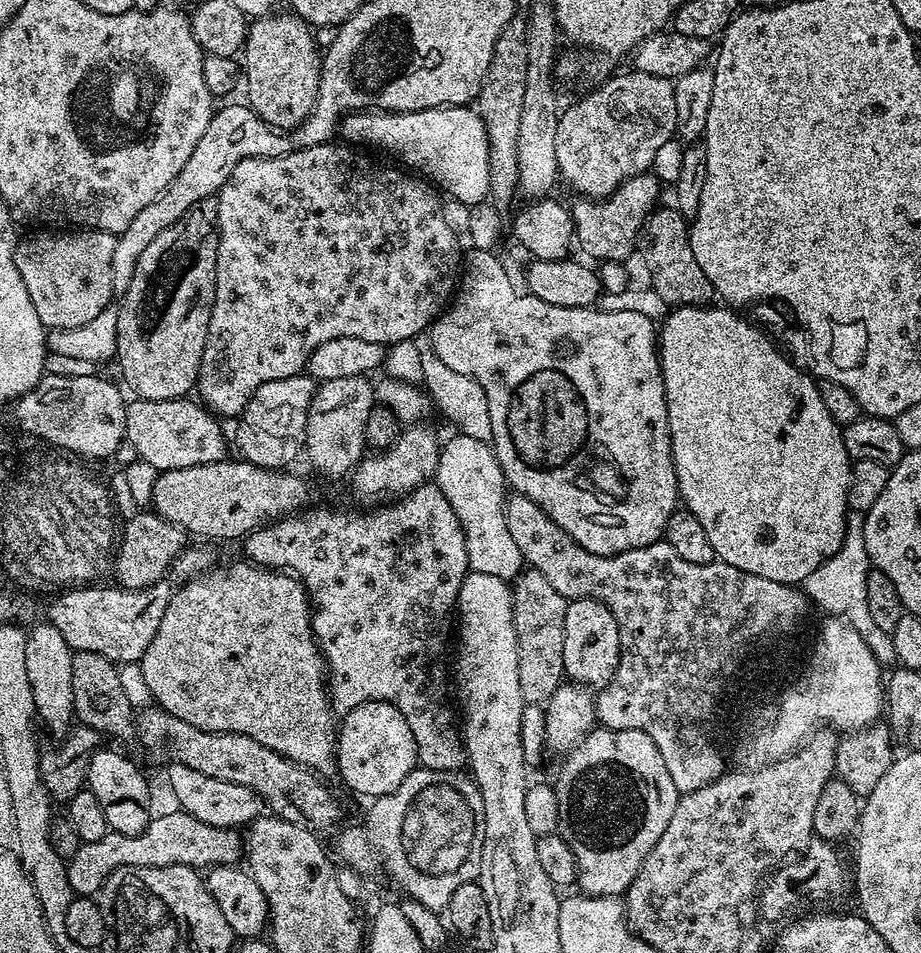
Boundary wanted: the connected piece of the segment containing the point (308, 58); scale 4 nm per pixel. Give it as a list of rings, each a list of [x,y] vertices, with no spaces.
[[[273,11],[266,16],[257,16],[248,25],[248,36],[242,49],[242,84],[248,87],[246,103],[258,113],[271,128],[291,130],[312,115],[312,107],[320,97],[320,65],[322,52],[316,42],[313,29],[291,11]]]

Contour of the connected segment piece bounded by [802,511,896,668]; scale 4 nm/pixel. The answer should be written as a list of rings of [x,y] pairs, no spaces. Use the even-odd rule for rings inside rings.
[[[849,511],[842,546],[804,580],[802,590],[815,607],[818,605],[828,612],[827,615],[847,621],[866,642],[877,663],[882,668],[890,668],[896,664],[891,633],[874,625],[874,618],[870,617],[866,604],[866,578],[871,571],[871,560],[865,544],[864,513]]]

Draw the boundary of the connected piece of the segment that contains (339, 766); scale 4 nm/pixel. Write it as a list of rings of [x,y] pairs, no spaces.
[[[371,700],[350,710],[339,721],[336,769],[350,791],[367,798],[390,794],[402,786],[417,764],[416,743],[410,722],[402,718],[395,703]]]

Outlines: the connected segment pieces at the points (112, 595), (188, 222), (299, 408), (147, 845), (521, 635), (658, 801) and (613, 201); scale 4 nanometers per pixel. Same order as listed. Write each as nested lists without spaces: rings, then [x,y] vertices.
[[[167,579],[159,580],[154,586],[143,588],[142,590],[132,590],[118,587],[115,592],[111,592],[108,587],[103,591],[96,592],[78,592],[76,595],[63,597],[63,603],[56,604],[54,610],[54,619],[56,624],[59,624],[58,630],[62,634],[62,638],[66,638],[66,642],[72,648],[73,653],[77,652],[97,652],[106,657],[106,659],[115,662],[117,665],[123,666],[126,664],[135,664],[141,658],[142,654],[146,654],[146,646],[150,646],[150,641],[153,640],[154,634],[158,634],[158,625],[162,623],[162,614],[166,614],[166,606],[170,602],[172,593],[174,591],[173,585],[168,585]]]
[[[215,199],[203,200],[198,202],[195,208],[191,208],[186,214],[182,214],[182,218],[178,218],[178,222],[174,222],[170,226],[166,226],[166,230],[162,230],[162,234],[158,234],[158,238],[154,238],[154,242],[150,242],[150,246],[146,246],[146,250],[142,250],[142,254],[138,258],[138,266],[134,266],[134,278],[130,278],[130,286],[119,297],[118,307],[118,326],[117,326],[117,348],[114,357],[115,363],[120,363],[120,372],[124,375],[124,380],[128,383],[127,391],[133,397],[142,400],[179,400],[187,397],[188,392],[197,387],[200,378],[200,363],[202,362],[202,350],[206,346],[206,334],[210,326],[210,314],[214,306],[214,294],[216,293],[216,259],[218,258],[218,242],[220,237],[216,227],[216,201]]]
[[[304,372],[291,375],[290,378],[264,382],[237,419],[236,444],[240,450],[239,455],[252,465],[272,471],[289,467],[288,464],[299,453],[303,453],[306,418],[317,387],[317,381]]]
[[[175,810],[165,816],[157,815],[142,830],[142,834],[127,836],[111,830],[98,842],[83,842],[72,859],[67,861],[68,882],[76,896],[95,897],[108,875],[122,866],[161,868],[181,864],[197,870],[218,864],[235,865],[242,856],[242,836],[235,828],[219,828],[198,822],[188,812]]]
[[[529,567],[516,577],[511,589],[514,630],[518,634],[518,686],[522,686],[525,704],[544,706],[566,680],[562,650],[566,646],[568,601],[541,572]]]
[[[597,726],[589,732],[588,737],[578,747],[571,749],[567,756],[569,756],[568,761],[561,768],[560,777],[554,780],[560,818],[558,835],[568,843],[570,850],[574,850],[576,865],[580,868],[579,891],[590,897],[623,897],[628,891],[630,882],[634,882],[642,862],[646,862],[646,854],[650,854],[650,850],[654,850],[654,842],[658,842],[658,838],[662,838],[662,830],[666,830],[670,817],[674,814],[674,806],[678,806],[682,793],[674,786],[674,778],[670,778],[670,770],[666,770],[666,761],[662,758],[662,754],[658,754],[658,746],[654,746],[650,734],[642,734],[642,730],[618,730],[616,732],[612,728]]]
[[[631,176],[622,182],[607,196],[597,202],[592,198],[576,198],[570,204],[574,240],[588,256],[593,256],[596,262],[624,262],[627,256],[637,251],[640,233],[644,223],[657,207],[656,199],[660,196],[662,185],[655,176]]]

